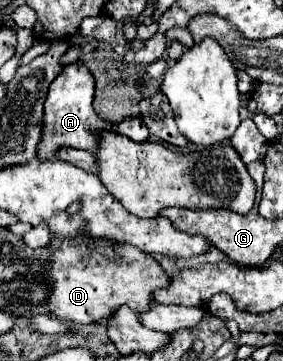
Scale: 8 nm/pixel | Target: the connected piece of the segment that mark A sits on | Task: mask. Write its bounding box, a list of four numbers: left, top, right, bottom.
[37,63,149,161]

